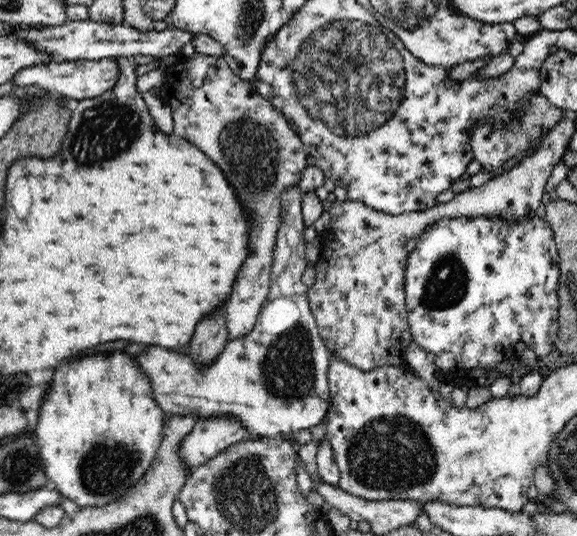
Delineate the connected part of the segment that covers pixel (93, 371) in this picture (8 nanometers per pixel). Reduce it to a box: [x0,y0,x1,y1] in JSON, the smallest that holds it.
[32,351,165,508]

